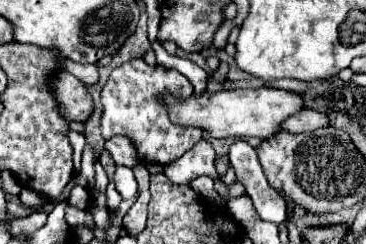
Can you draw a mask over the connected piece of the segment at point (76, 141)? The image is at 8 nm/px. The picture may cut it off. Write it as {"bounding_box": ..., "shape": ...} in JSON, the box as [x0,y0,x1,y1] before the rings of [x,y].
{"bounding_box":[68,131,84,171],"shape":[[[70,131],[68,133],[70,137],[70,145],[74,147],[74,169],[78,171],[80,169],[80,157],[82,157],[82,149],[84,149],[84,137],[76,131]]]}

